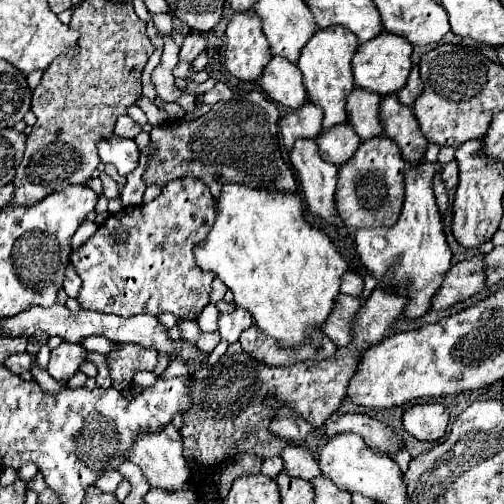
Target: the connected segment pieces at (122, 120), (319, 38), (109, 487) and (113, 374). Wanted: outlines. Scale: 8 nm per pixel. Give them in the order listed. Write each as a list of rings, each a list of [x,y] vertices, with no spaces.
[[[120,116],[118,120],[116,120],[116,128],[114,128],[114,134],[116,136],[122,136],[122,138],[134,138],[138,132],[140,132],[142,128],[140,128],[140,124],[136,124],[130,116]]]
[[[322,28],[302,48],[298,68],[302,70],[304,86],[306,86],[310,102],[320,106],[322,112],[324,112],[324,120],[322,120],[324,128],[344,124],[346,118],[348,118],[348,114],[346,114],[346,98],[354,88],[350,60],[356,54],[358,46],[360,44],[356,40],[356,34],[348,32],[348,28]]]
[[[114,470],[114,472],[110,472],[108,476],[100,476],[100,480],[96,482],[96,486],[98,486],[100,490],[104,490],[104,492],[114,492],[120,482],[122,482],[122,474],[120,474],[118,470]]]
[[[116,344],[110,354],[106,354],[112,386],[120,392],[130,382],[134,372],[156,368],[158,352],[156,348],[140,348],[140,344]]]

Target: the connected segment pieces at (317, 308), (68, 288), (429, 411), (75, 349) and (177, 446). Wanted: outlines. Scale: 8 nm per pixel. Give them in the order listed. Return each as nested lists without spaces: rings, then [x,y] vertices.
[[[228,182],[224,184],[224,190],[220,190],[220,198],[216,200],[216,220],[214,220],[214,226],[210,228],[208,236],[204,238],[204,242],[200,242],[196,248],[194,248],[194,256],[196,256],[196,264],[202,268],[202,270],[208,270],[208,272],[214,272],[228,290],[232,290],[234,294],[234,304],[240,306],[240,308],[246,308],[252,316],[254,316],[254,322],[256,326],[260,326],[260,330],[268,336],[272,336],[280,346],[284,348],[290,348],[290,346],[298,346],[298,344],[304,344],[306,336],[308,336],[308,328],[320,328],[322,322],[328,318],[328,314],[332,312],[332,306],[334,306],[334,298],[338,296],[338,286],[340,286],[340,278],[342,274],[348,270],[348,264],[344,262],[344,258],[338,254],[338,250],[334,248],[334,244],[330,242],[330,238],[320,230],[320,228],[314,228],[306,222],[306,214],[304,214],[304,206],[302,206],[302,200],[300,196],[296,194],[286,194],[286,192],[272,192],[272,190],[262,190],[262,188],[250,188],[250,186],[244,186],[244,184],[234,184],[234,182]]]
[[[69,262],[65,272],[63,289],[70,298],[76,298],[79,294],[81,284],[80,277],[76,274],[73,265]]]
[[[438,402],[416,404],[402,416],[404,428],[418,440],[440,440],[448,428],[448,410]]]
[[[62,342],[58,348],[50,352],[48,374],[58,382],[66,382],[72,374],[78,372],[78,366],[84,362],[84,356],[86,350],[80,344]]]
[[[172,422],[160,428],[160,432],[140,432],[140,436],[136,436],[136,444],[132,444],[132,448],[126,452],[126,460],[142,468],[152,488],[164,488],[174,492],[186,486],[190,480],[190,470],[182,456],[182,436]]]

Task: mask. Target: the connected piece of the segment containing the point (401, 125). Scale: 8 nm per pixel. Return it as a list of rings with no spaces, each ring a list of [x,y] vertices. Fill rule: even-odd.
[[[396,94],[384,96],[380,104],[380,120],[386,136],[398,144],[402,158],[410,166],[422,164],[428,140],[422,136],[412,108],[402,106]]]

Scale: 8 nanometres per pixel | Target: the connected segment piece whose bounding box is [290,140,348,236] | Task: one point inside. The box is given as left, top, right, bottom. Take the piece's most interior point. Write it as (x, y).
(318, 178)

